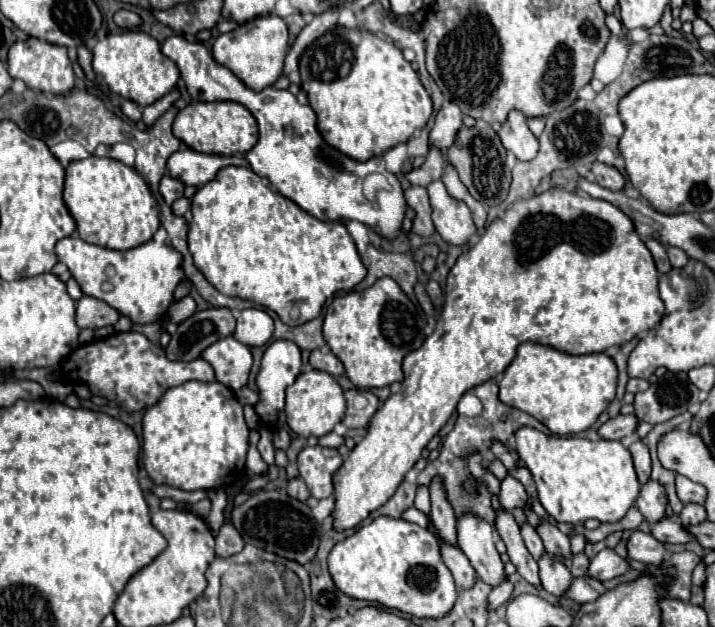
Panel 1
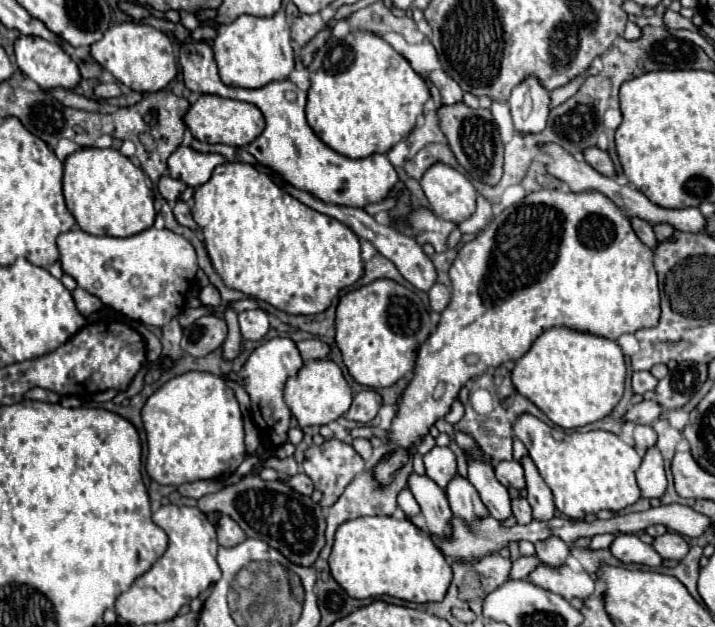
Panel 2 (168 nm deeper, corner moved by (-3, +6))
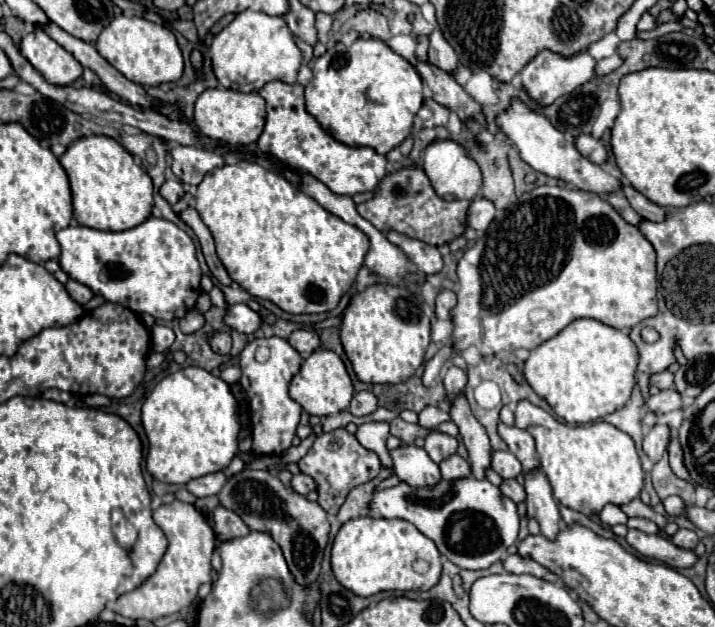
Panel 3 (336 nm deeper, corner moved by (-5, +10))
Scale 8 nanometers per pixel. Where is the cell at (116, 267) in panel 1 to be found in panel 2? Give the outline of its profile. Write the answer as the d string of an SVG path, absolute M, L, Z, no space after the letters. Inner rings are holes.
M154 226L128 236L128 238L112 238L112 236L92 236L84 230L68 230L58 236L58 250L60 250L60 264L62 270L76 280L80 288L98 296L104 306L126 314L132 320L140 320L150 326L166 326L174 316L178 316L184 308L186 292L190 282L198 272L196 252L194 246L180 234L172 230L158 230Z

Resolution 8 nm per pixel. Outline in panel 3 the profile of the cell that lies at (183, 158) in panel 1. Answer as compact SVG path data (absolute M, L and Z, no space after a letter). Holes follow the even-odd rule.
M198 146L172 148L172 172L186 184L198 184L206 172L218 166L224 166L224 158L218 152L210 152Z

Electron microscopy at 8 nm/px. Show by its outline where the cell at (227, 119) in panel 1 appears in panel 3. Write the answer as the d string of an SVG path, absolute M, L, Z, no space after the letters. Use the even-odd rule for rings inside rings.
M208 88L204 90L194 106L194 124L200 134L228 142L230 146L248 146L258 140L266 122L266 104L258 92L236 92L228 88Z

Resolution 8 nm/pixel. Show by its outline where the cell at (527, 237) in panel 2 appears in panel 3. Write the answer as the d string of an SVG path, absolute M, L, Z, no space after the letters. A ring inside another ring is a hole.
M538 186L526 194L520 196L514 210L510 210L502 220L494 220L486 234L476 240L474 246L470 246L464 256L458 262L458 304L452 308L452 346L456 352L466 350L468 346L476 346L482 356L496 356L500 352L512 352L516 348L534 350L544 340L556 336L562 328L566 328L572 320L578 318L594 318L606 326L612 326L616 330L634 328L642 320L658 314L658 302L656 302L656 290L658 290L658 278L656 278L656 252L652 244L642 236L642 232L626 224L626 220L610 206L610 202L594 192L584 190L570 190L562 186Z

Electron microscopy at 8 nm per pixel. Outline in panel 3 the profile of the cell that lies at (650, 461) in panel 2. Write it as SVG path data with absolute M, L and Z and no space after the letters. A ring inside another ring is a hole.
M656 424L644 438L644 454L648 456L650 462L656 464L664 456L666 446L668 446L668 426Z

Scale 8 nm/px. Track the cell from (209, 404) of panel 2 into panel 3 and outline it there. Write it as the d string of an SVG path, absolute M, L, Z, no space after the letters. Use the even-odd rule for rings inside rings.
M190 366L174 374L168 374L164 380L160 380L142 406L142 424L150 442L146 468L160 482L186 484L192 478L224 470L238 452L240 420L236 416L236 398L222 378L212 376L204 368Z

